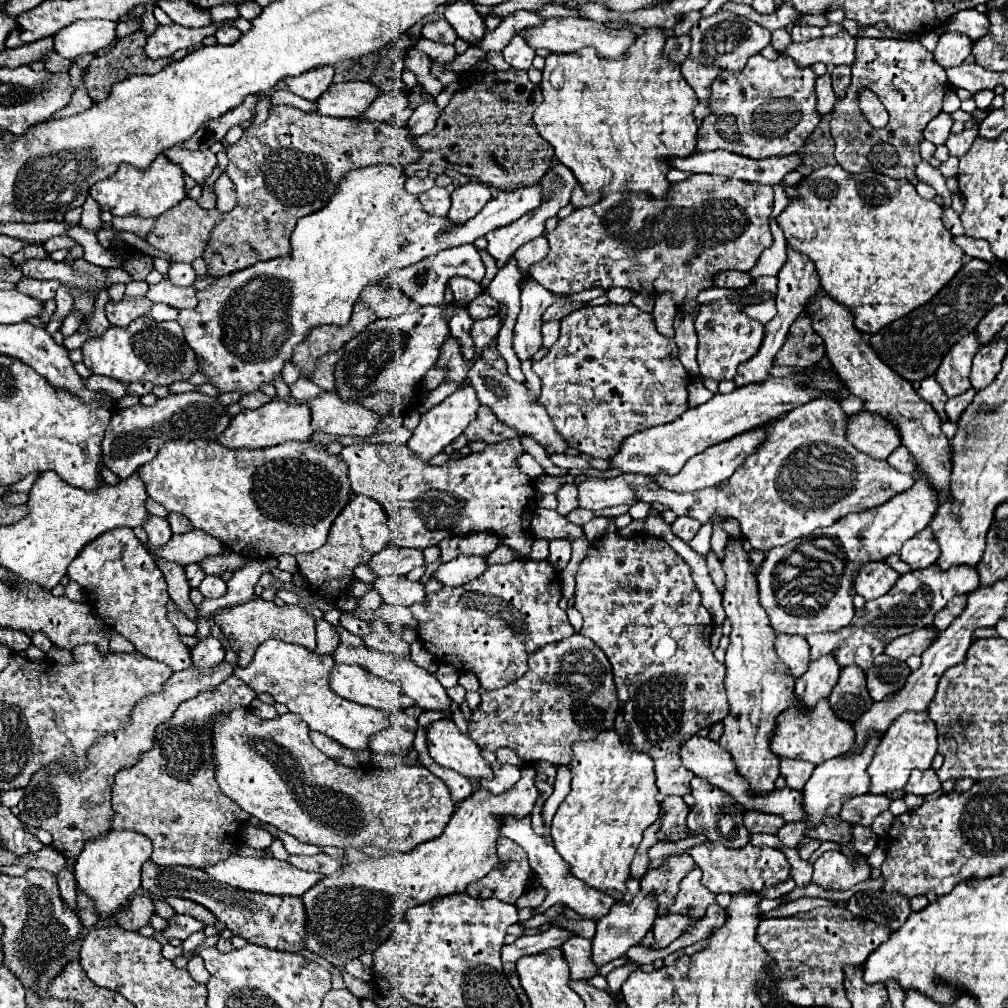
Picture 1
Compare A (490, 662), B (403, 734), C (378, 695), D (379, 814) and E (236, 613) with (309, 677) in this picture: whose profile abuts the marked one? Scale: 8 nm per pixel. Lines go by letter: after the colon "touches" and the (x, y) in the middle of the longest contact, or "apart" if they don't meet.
A: apart
B: touches (377, 732)
C: touches (348, 698)
D: touches (301, 718)
E: touches (279, 640)

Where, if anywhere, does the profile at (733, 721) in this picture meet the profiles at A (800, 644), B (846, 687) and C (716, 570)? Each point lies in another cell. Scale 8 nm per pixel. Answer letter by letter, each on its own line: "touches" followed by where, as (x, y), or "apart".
A: touches (780, 660)
B: apart
C: touches (725, 576)

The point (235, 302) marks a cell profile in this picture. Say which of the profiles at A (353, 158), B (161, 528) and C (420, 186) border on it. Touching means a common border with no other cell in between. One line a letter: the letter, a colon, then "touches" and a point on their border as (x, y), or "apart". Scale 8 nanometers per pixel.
A: touches (313, 212)
B: apart
C: touches (407, 190)

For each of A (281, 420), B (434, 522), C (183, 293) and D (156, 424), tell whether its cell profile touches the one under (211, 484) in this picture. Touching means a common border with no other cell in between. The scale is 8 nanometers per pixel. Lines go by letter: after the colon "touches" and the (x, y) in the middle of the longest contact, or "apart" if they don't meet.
A: touches (259, 448)
B: touches (346, 472)
C: apart
D: touches (172, 440)

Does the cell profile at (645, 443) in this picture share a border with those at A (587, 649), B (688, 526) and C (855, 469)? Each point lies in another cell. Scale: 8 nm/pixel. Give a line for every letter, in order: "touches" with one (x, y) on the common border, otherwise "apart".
A: apart
B: apart
C: touches (795, 407)

